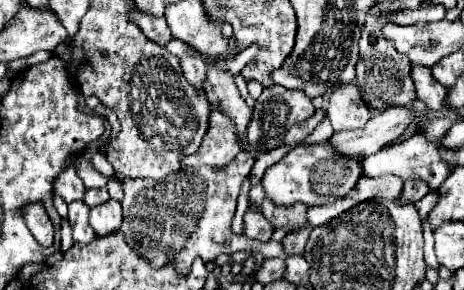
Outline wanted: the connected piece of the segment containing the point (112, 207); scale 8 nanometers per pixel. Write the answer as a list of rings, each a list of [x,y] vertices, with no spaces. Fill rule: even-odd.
[[[108,200],[100,206],[90,208],[90,226],[98,236],[118,230],[122,224],[122,206],[116,200]]]

